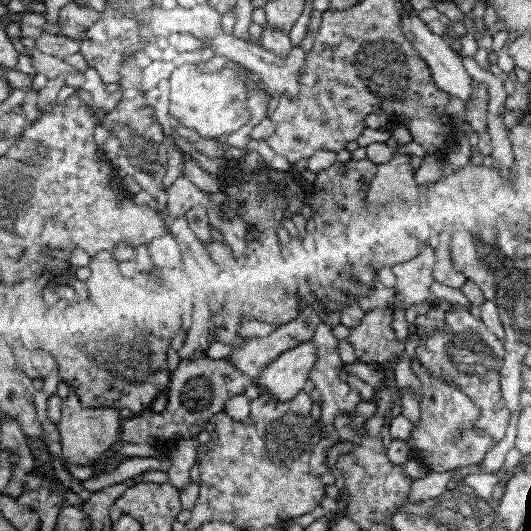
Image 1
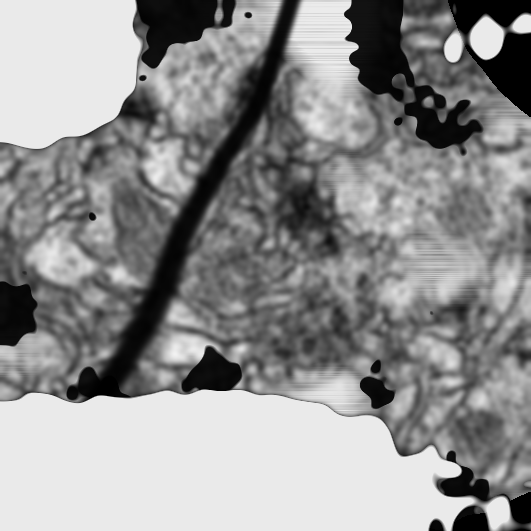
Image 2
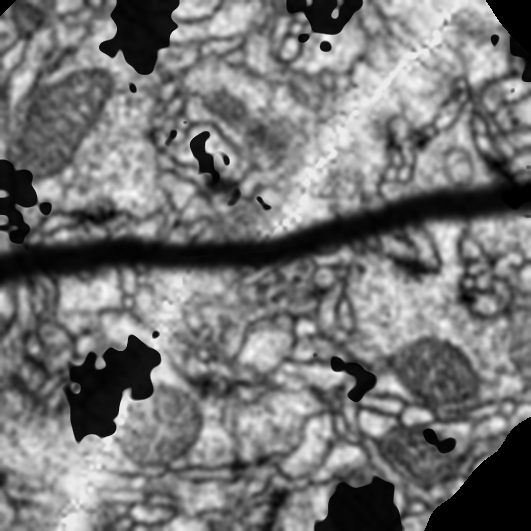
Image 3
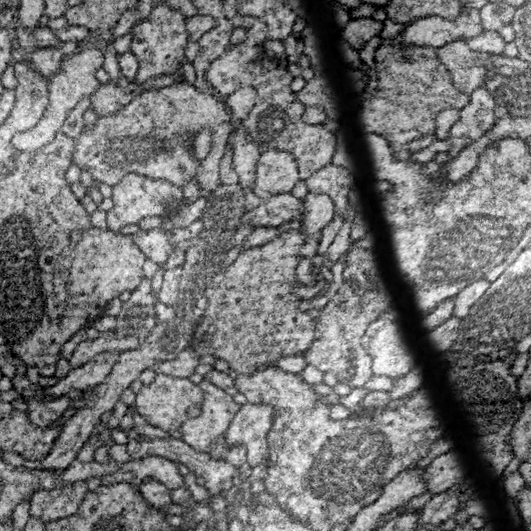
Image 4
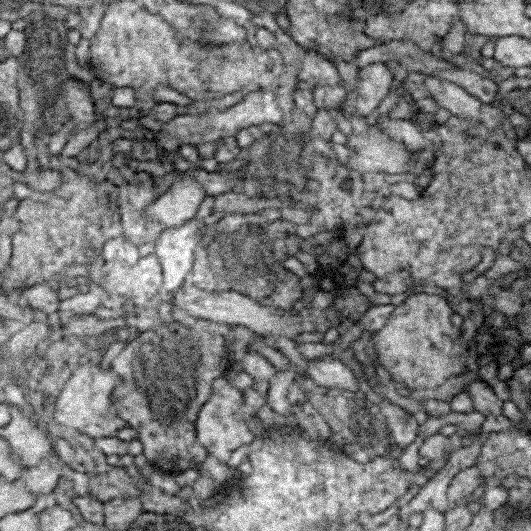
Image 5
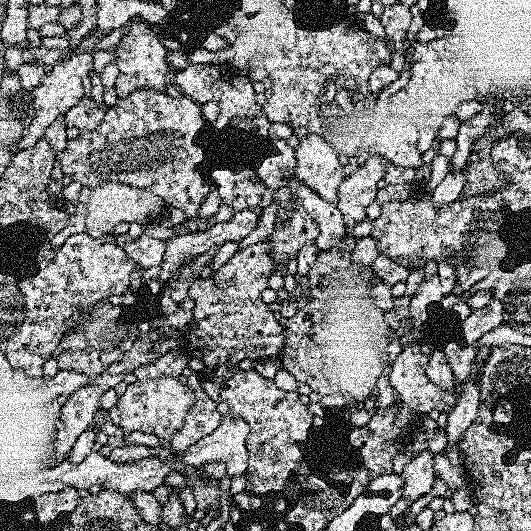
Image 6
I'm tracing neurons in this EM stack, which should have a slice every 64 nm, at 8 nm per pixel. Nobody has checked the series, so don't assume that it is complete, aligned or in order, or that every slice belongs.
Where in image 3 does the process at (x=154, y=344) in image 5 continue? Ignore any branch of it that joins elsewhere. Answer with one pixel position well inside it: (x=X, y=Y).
(x=233, y=99)

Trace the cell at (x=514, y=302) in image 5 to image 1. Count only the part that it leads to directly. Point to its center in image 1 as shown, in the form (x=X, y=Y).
(x=276, y=41)

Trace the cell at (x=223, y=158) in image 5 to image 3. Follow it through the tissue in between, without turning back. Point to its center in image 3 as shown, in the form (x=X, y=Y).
(x=325, y=276)

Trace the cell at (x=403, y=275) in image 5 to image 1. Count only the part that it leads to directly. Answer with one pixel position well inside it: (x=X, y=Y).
(x=260, y=131)

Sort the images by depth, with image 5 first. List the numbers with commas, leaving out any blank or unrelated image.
5, 2, 1, 6, 4, 3

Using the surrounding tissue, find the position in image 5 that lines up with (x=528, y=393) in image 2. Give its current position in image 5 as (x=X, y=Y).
(x=424, y=8)

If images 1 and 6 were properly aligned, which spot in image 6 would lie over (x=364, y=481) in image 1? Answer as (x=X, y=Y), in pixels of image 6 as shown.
(x=426, y=86)

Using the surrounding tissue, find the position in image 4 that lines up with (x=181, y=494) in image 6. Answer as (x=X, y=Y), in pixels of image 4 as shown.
(x=197, y=488)

